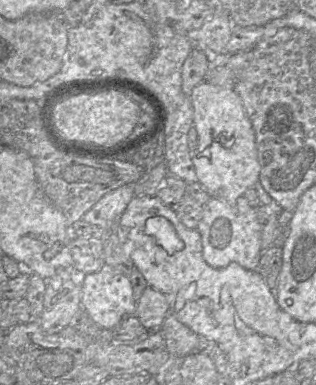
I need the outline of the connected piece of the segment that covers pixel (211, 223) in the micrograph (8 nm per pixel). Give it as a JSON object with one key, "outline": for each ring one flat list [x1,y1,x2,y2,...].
{"outline":[[244,195,237,198,234,206,224,200,210,197,202,205,202,218,197,230,201,235,202,254,205,262,215,269,225,268,236,262,247,270,257,270,261,256,260,223,256,208,249,205]]}

